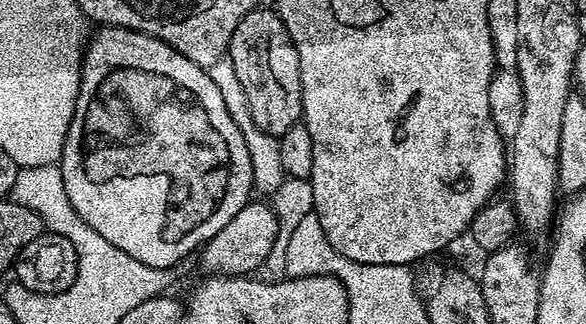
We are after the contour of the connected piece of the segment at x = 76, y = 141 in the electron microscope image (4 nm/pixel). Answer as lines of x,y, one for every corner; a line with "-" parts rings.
107,26
99,31
102,32
95,39
93,36
87,42
82,57
82,76
76,97
76,109
60,160
64,189
68,189
68,201
72,201
76,213
80,213
80,217
84,217
84,221
88,221
88,225
92,225
92,229
100,233
100,237
112,241
116,249
124,249
128,257
136,257
136,261
144,261
144,265
149,267
174,267
185,255
190,255
193,251
195,254
203,243
216,237
216,233
220,233
220,229
224,229
224,225
228,225
228,221
232,221
232,217
236,217
236,213
240,213
240,209
244,209
251,202
254,185
252,157
207,68
196,65
196,61
188,61
184,53
172,49
172,45
148,33
140,33
127,27

